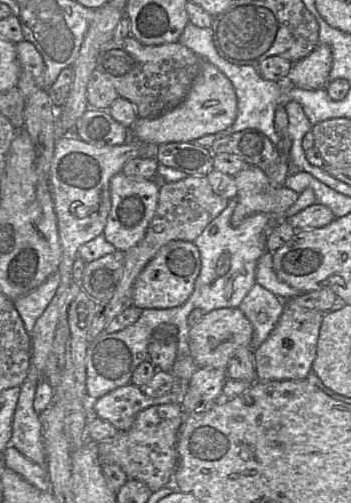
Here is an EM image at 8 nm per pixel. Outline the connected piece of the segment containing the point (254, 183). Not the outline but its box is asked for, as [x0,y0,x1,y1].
[230,165,299,227]

